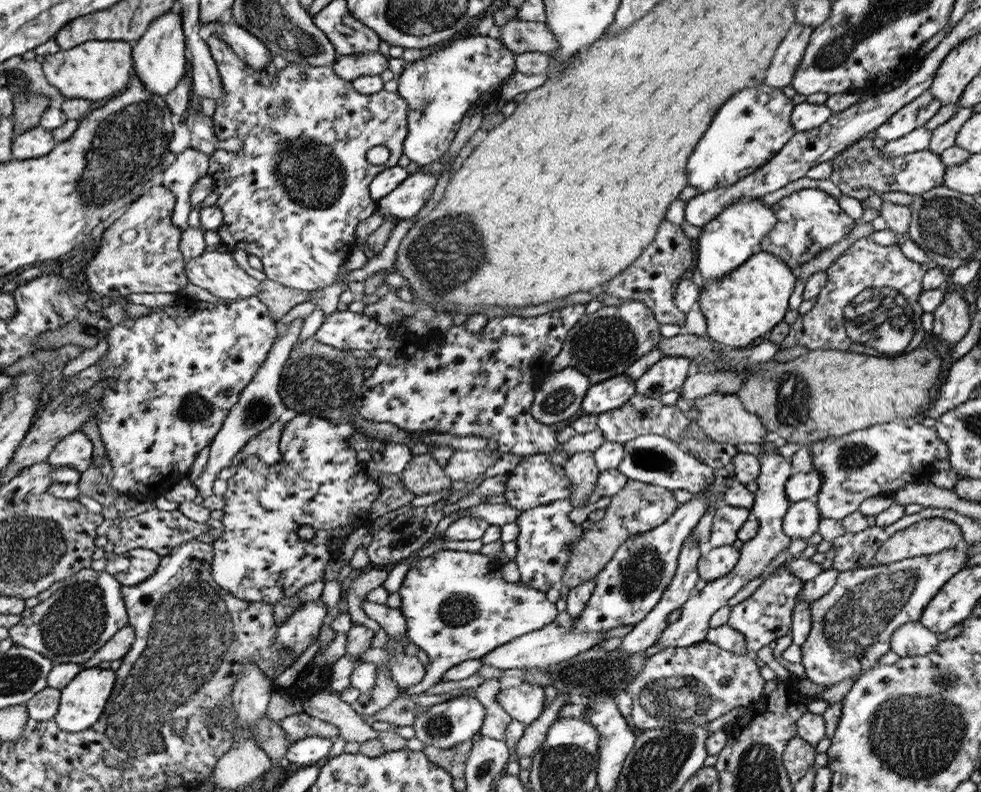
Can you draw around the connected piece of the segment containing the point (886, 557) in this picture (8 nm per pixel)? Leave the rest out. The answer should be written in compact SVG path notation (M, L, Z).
M926 518L890 536L874 556L874 565L937 554L962 544L958 524L945 518Z

